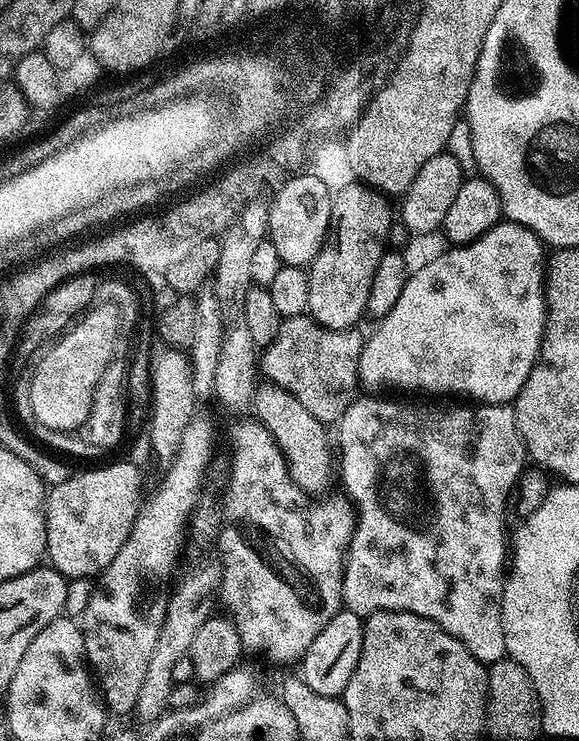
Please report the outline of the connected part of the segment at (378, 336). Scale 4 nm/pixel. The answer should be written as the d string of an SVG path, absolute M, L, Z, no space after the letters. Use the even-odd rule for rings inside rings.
M501 222L472 243L447 250L409 275L394 310L383 316L372 337L365 339L360 384L368 390L396 387L408 392L419 388L424 392L457 392L480 404L511 405L536 364L544 337L545 245L526 226Z

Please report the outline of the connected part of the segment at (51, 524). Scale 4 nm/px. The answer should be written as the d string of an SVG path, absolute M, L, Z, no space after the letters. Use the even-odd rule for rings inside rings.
M104 464L101 468L88 468L85 472L73 471L66 482L51 485L44 501L44 521L46 522L46 560L57 568L69 581L99 577L101 572L114 562L114 554L122 550L126 538L140 513L144 480L132 464Z

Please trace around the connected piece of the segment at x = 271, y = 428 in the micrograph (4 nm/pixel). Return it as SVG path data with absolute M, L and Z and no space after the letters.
M271 382L257 383L250 401L251 408L251 415L276 439L292 480L304 492L320 494L327 486L328 478L334 474L334 452L328 449L328 436L324 433L325 421L314 418L314 414L310 414L310 410L306 410L306 406L302 406L294 394Z

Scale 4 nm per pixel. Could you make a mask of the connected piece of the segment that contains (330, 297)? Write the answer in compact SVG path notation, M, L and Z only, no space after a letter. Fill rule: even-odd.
M348 182L335 189L332 198L332 209L330 210L330 222L328 223L328 236L324 240L324 245L320 248L320 253L312 259L311 265L307 269L309 278L309 304L307 311L312 319L318 321L322 326L333 328L334 330L342 330L343 328L355 328L361 323L359 320L360 316L363 317L365 315L366 298L370 298L370 282L374 282L374 274L378 270L378 262L383 258L386 245L389 243L388 231L394 223L394 208L393 206L391 208L388 203L390 203L390 200L385 193L378 192L374 188L369 188L363 182Z

